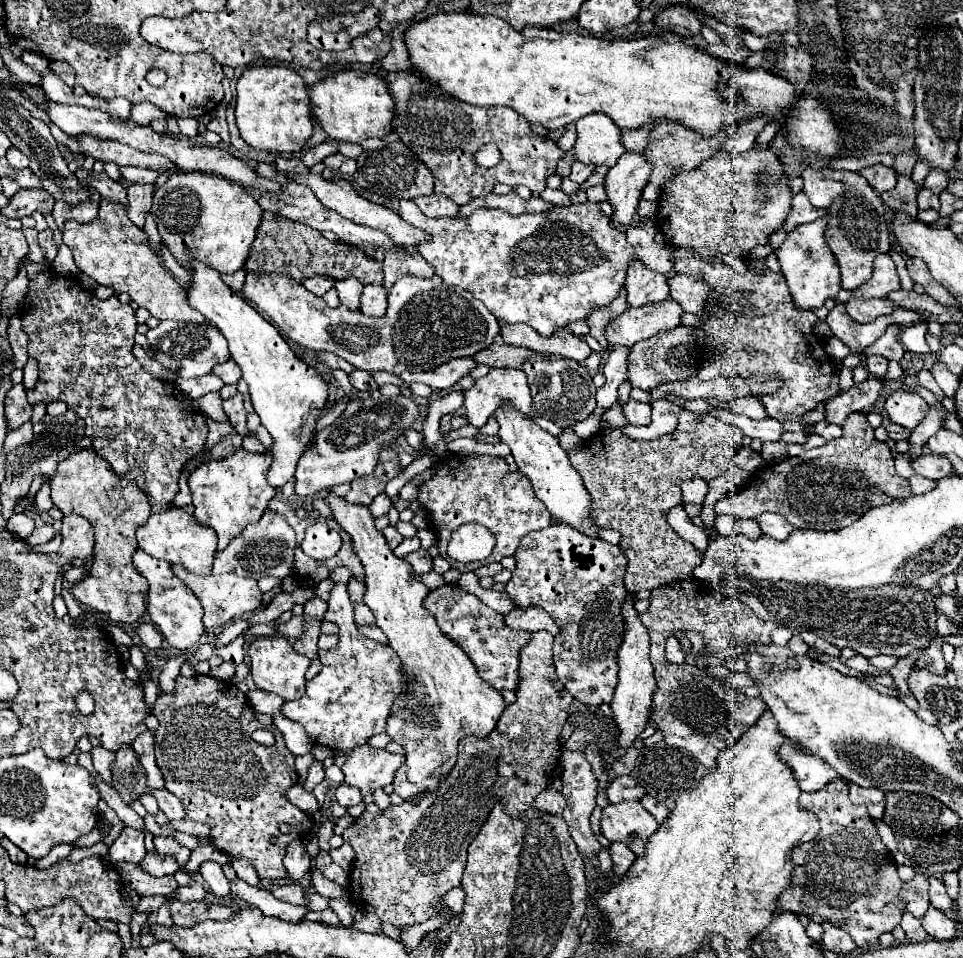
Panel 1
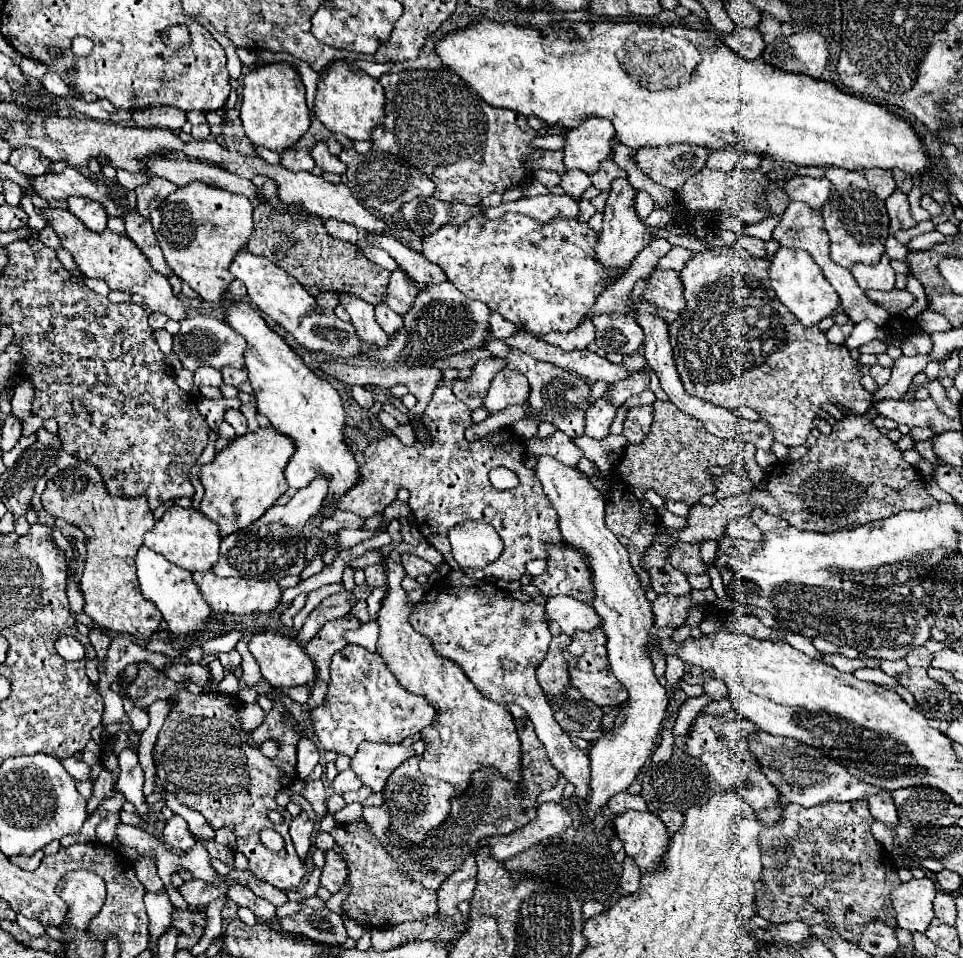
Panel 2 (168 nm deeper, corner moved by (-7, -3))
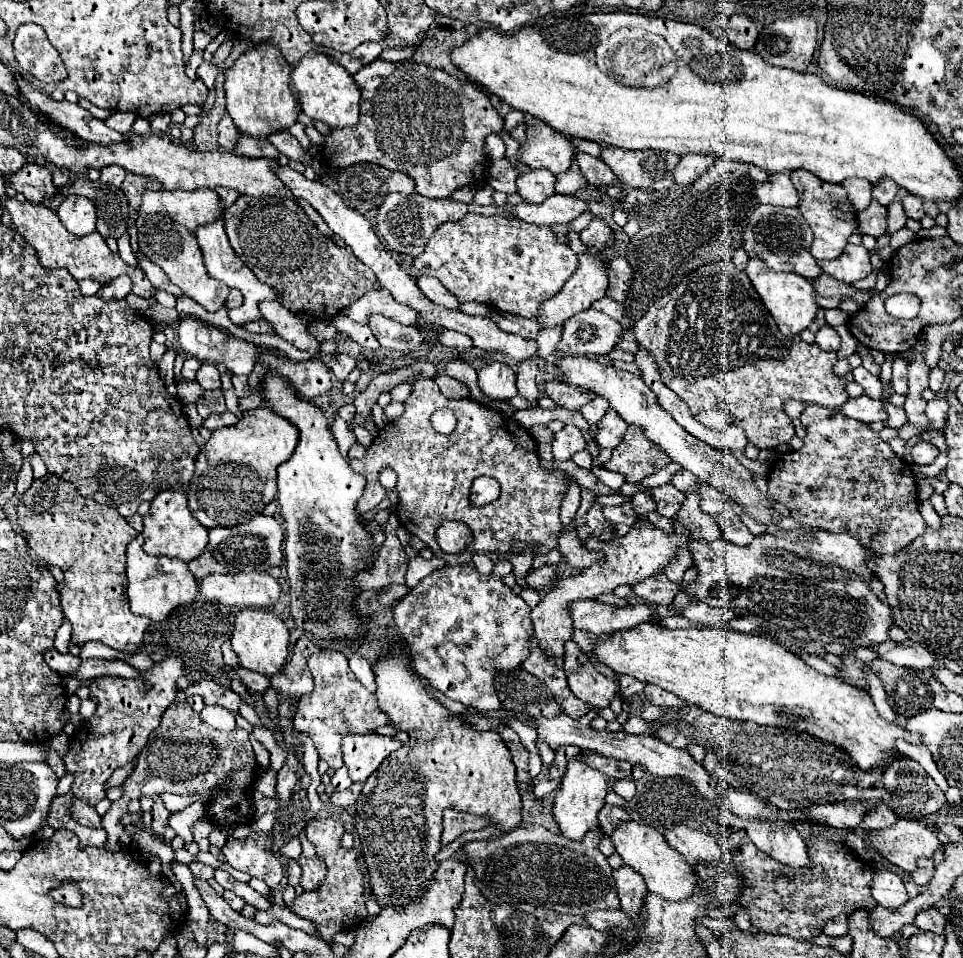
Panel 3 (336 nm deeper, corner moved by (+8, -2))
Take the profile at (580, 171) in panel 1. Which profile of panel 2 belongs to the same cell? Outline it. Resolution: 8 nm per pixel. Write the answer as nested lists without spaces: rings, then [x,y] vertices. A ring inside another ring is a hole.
[[[567,170],[561,174],[559,186],[565,190],[567,196],[579,198],[591,186],[591,180],[587,174],[583,174],[583,170]]]

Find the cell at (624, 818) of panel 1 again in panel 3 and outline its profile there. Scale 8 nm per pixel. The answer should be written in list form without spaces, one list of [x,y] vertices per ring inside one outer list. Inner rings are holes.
[[[622,821],[610,835],[616,853],[622,857],[622,861],[636,869],[646,885],[648,891],[658,893],[666,899],[672,901],[680,901],[690,897],[696,891],[696,877],[692,873],[692,865],[674,849],[670,849],[670,845],[664,841],[662,833],[658,833],[654,827],[644,825],[644,823],[636,823],[636,821]]]

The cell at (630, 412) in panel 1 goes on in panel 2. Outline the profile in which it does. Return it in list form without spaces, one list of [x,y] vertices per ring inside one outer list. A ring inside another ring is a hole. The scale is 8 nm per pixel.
[[[635,406],[627,412],[625,418],[625,438],[629,444],[639,444],[649,430],[651,424],[651,406]]]

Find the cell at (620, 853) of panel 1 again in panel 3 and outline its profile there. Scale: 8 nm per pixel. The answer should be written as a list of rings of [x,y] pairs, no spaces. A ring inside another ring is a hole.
[[[622,865],[622,867],[614,869],[614,881],[616,881],[616,891],[618,891],[622,909],[628,915],[636,917],[642,909],[642,899],[648,893],[642,875],[632,871],[628,865]]]

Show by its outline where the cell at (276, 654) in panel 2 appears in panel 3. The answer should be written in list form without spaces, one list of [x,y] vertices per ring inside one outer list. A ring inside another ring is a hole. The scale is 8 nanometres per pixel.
[[[242,609],[236,615],[234,631],[232,631],[232,649],[236,651],[240,665],[262,673],[266,677],[274,677],[282,671],[288,657],[288,629],[280,617],[274,613],[266,613],[262,609]]]

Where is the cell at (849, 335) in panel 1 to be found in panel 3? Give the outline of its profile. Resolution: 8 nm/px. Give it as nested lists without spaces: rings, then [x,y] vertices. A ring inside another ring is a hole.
[[[830,325],[820,327],[820,331],[816,333],[816,343],[824,351],[838,351],[840,349],[840,337],[838,337],[838,333]]]

